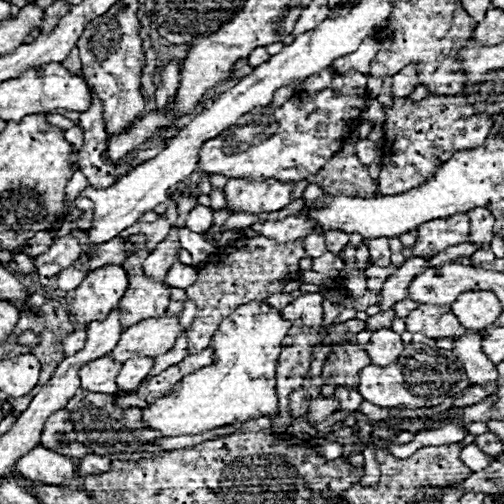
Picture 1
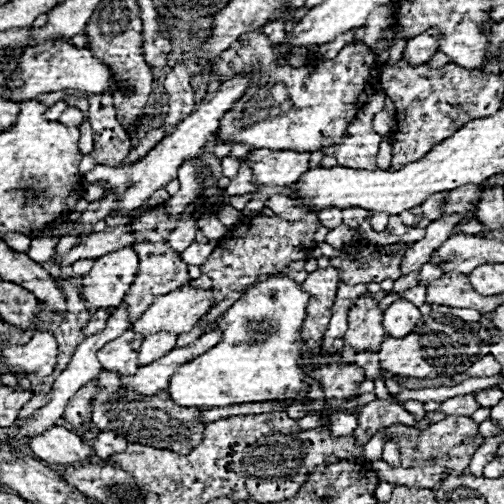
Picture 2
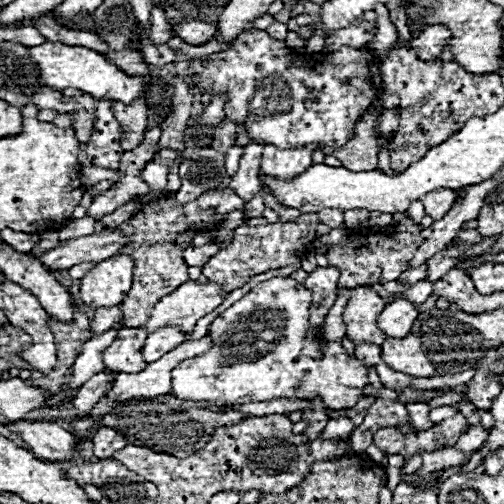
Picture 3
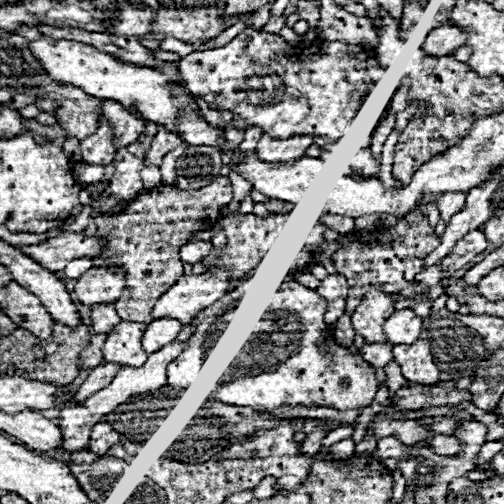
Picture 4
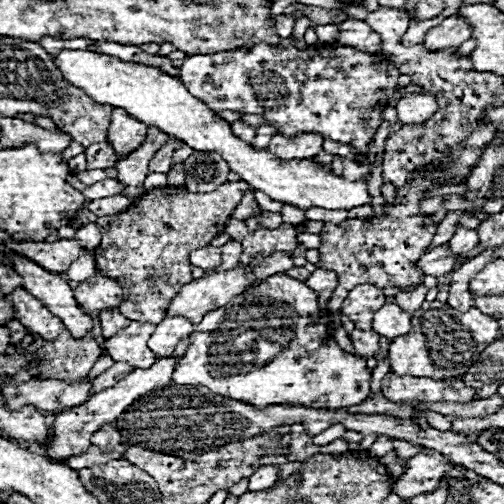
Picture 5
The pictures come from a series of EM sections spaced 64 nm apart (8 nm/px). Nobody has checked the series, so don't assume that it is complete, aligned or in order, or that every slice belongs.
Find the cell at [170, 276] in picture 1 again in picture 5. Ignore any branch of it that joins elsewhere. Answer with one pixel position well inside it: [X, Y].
[210, 258]

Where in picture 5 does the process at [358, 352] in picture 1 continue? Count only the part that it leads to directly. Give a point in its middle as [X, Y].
[365, 300]

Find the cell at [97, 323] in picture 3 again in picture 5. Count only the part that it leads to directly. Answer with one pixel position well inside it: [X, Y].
[112, 322]

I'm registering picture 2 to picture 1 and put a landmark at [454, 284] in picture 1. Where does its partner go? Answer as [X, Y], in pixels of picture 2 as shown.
[469, 254]

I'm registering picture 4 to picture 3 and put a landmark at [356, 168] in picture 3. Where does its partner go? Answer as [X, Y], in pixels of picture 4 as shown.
[363, 173]

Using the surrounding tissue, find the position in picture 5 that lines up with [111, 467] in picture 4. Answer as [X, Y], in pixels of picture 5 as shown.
[116, 471]

